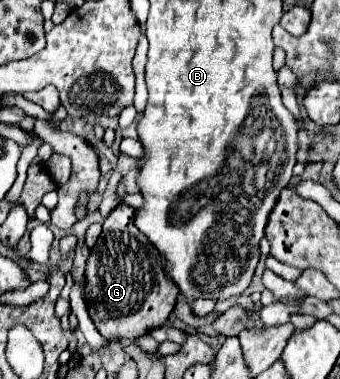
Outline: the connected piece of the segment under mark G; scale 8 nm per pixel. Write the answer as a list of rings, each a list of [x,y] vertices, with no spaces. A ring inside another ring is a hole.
[[[126,204],[116,206],[104,220],[104,230],[86,260],[84,278],[88,314],[108,342],[136,340],[148,334],[162,326],[176,306],[178,288],[164,276],[158,250],[134,226],[134,210]]]

